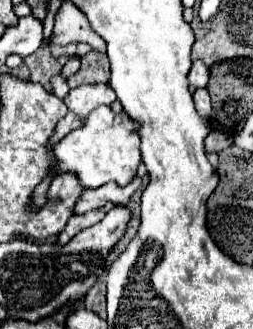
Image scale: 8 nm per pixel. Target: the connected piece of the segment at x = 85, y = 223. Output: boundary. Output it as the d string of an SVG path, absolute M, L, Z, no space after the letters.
M108 203L108 205L100 207L100 209L88 211L88 213L84 213L84 215L74 215L74 217L70 217L68 225L64 227L64 231L62 231L62 233L60 233L60 237L58 237L58 243L60 243L60 245L62 245L62 243L68 243L68 241L70 241L76 233L80 233L82 229L92 227L94 223L102 221L102 217L104 217L112 207L114 207L114 205L112 205L112 203Z

